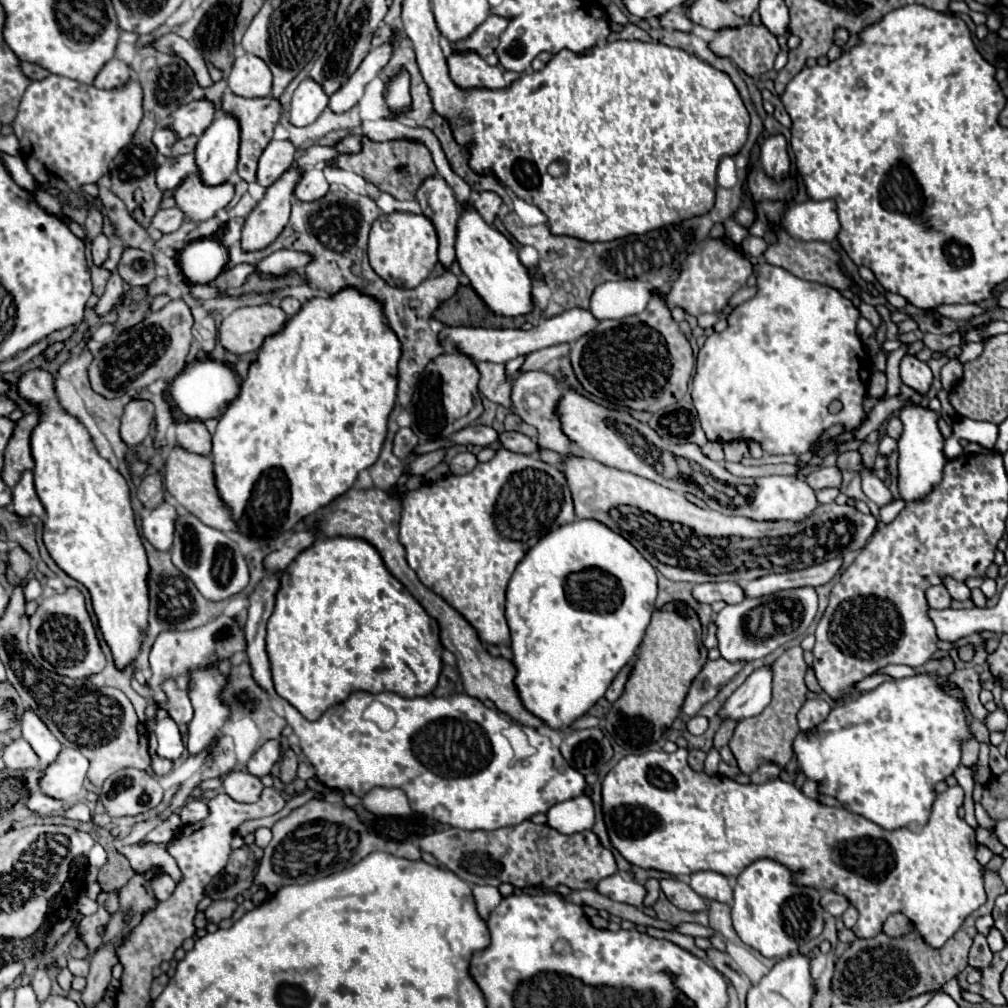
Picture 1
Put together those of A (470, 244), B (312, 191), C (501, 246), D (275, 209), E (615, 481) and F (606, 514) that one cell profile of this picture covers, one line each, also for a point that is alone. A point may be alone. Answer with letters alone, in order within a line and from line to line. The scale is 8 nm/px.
A C
B
D
E F

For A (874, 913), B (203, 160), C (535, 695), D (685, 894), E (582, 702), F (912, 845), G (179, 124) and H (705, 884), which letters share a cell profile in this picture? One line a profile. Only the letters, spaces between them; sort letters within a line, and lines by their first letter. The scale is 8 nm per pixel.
A F
B
C E
D
G
H

